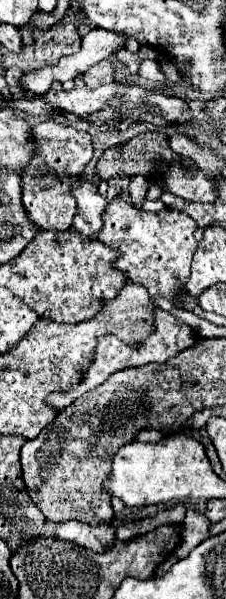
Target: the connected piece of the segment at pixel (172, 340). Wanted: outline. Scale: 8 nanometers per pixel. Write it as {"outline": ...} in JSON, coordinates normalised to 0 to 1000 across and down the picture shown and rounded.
{"outline":[[[690,514],[690,518],[681,518],[681,541],[673,541],[673,544],[681,544],[673,558],[664,558],[637,571],[619,571],[619,574],[558,574],[558,571],[540,571],[540,568],[513,564],[513,561],[451,561],[451,564],[434,568],[434,574],[425,574],[416,598],[407,598],[389,618],[372,621],[354,641],[327,644],[327,648],[310,648],[310,651],[292,651],[292,654],[230,654],[230,658],[212,658],[212,661],[204,661],[204,674],[212,674],[221,681],[239,681],[239,684],[265,688],[265,684],[283,684],[292,678],[310,678],[336,664],[354,664],[372,654],[416,651],[425,644],[442,644],[487,624],[504,624],[504,621],[522,621],[522,618],[549,618],[549,614],[584,614],[584,611],[637,611],[637,608],[655,608],[655,604],[735,604],[743,598],[770,598],[770,594],[796,591],[805,584],[850,581],[850,578],[885,568],[885,564],[867,564],[858,548],[841,548],[832,541],[779,534],[779,528],[761,528],[752,521],[735,521],[735,518],[717,518],[717,514]]]}

